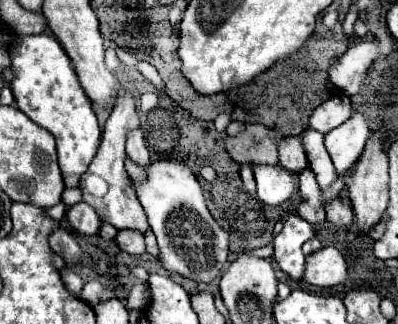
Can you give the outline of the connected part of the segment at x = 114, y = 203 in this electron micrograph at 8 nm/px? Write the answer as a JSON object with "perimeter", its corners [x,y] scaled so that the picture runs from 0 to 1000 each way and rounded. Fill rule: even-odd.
{"perimeter":[[[309,281],[304,318],[294,318],[294,330],[284,336],[284,349],[274,355],[274,367],[259,392],[249,466],[244,466],[239,491],[229,497],[224,522],[209,534],[198,577],[209,590],[209,620],[224,627],[264,688],[279,688],[294,707],[344,707],[344,713],[364,719],[374,707],[374,688],[369,688],[364,651],[339,602],[339,583],[329,577],[324,540],[314,528],[314,435],[319,435],[319,417],[329,404],[339,404],[344,392],[349,392],[344,318],[329,299],[329,287]]]}

